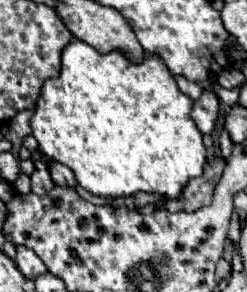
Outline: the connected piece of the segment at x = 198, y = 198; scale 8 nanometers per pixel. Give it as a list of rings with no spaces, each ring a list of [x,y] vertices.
[[[209,159],[207,173],[201,179],[191,179],[179,197],[161,195],[161,199],[155,203],[155,209],[165,209],[169,213],[177,213],[177,211],[191,213],[205,205],[211,205],[213,191],[215,185],[219,183],[223,167],[225,167],[223,159]]]

